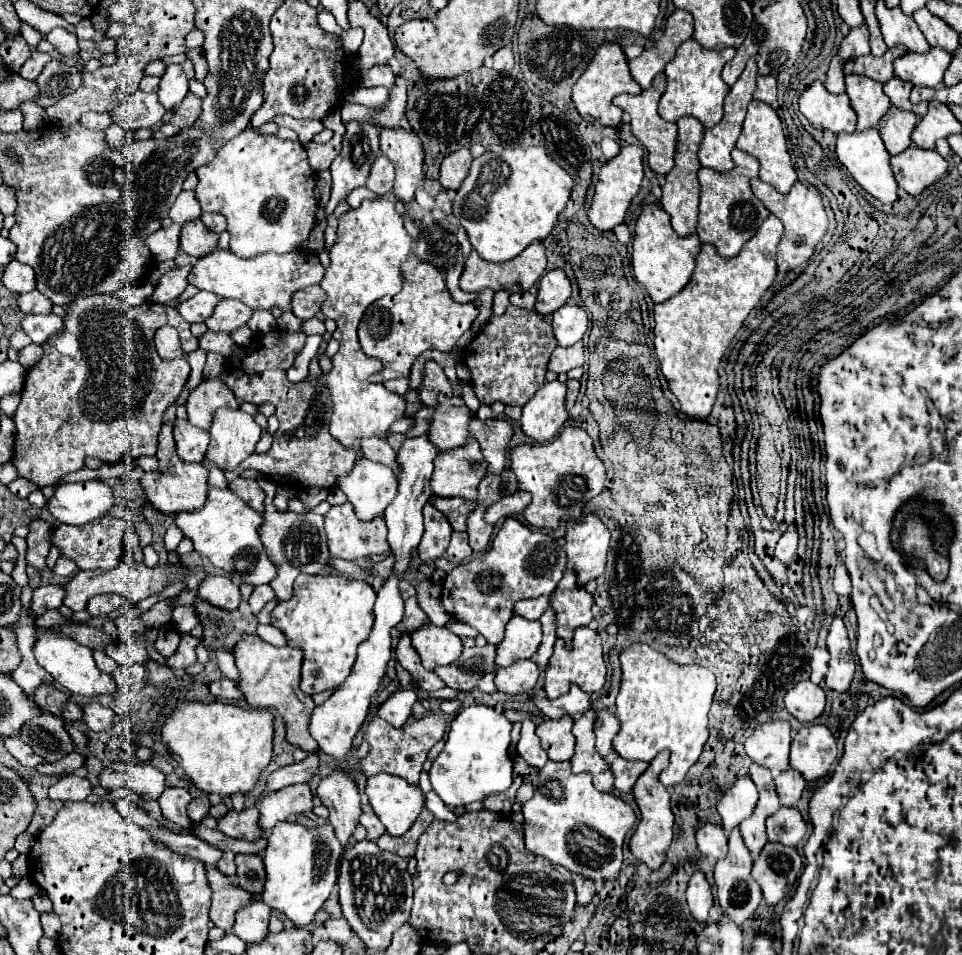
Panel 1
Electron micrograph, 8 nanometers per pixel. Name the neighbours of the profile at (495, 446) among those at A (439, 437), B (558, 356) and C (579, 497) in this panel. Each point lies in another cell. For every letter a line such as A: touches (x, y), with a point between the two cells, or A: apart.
A: touches (469, 426)
B: apart
C: touches (508, 456)

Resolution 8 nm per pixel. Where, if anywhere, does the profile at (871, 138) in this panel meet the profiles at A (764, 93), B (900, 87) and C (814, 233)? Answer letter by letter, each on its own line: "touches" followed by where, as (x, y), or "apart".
A: apart
B: apart
C: apart

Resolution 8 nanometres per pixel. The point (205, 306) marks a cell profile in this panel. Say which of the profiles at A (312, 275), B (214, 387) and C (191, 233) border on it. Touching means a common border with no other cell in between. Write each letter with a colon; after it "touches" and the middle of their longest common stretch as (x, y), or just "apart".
A: touches (210, 291)
B: apart
C: apart

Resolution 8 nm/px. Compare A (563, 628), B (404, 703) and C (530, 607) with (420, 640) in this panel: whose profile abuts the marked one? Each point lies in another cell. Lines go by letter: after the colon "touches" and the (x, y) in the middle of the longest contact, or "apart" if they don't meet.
A: apart
B: apart
C: apart

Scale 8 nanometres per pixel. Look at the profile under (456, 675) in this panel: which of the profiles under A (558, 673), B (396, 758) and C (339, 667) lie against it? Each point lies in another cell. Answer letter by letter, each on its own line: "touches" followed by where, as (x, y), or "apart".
A: apart
B: apart
C: apart

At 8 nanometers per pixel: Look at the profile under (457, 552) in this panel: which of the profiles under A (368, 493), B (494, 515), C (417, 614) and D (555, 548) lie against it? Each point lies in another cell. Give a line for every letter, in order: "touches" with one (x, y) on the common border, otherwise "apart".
A: apart
B: apart
C: apart
D: touches (465, 560)

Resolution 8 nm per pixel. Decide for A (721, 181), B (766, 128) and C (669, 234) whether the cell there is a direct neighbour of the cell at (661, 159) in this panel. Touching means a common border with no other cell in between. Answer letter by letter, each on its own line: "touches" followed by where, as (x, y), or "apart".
A: apart
B: apart
C: apart

